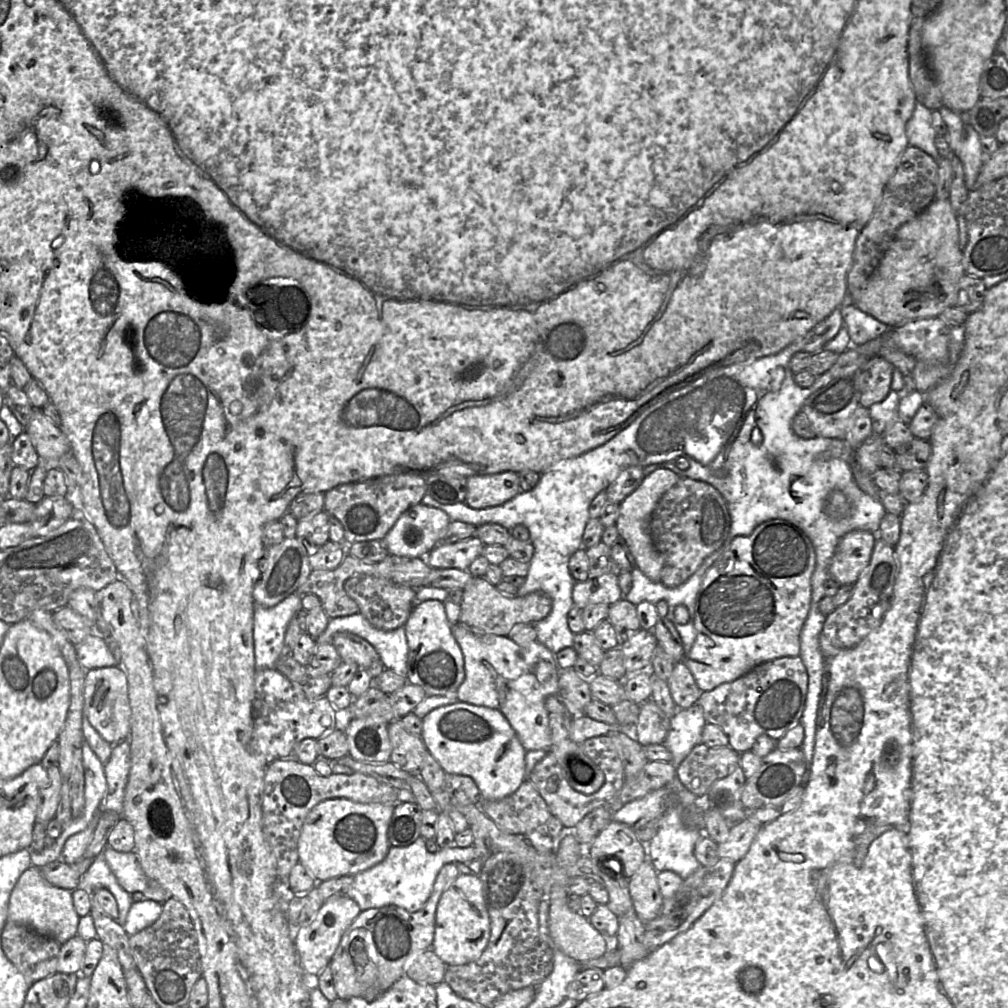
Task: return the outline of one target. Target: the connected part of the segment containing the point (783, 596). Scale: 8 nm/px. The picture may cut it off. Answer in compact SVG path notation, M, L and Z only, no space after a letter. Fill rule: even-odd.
M777 518L765 521L758 525L750 535L737 536L732 541L729 549L710 566L703 578L695 604L696 639L683 659L702 692L713 690L723 683L735 681L762 663L781 657L800 655L800 634L811 607L812 575L815 567L816 551L811 539L801 527L789 520Z

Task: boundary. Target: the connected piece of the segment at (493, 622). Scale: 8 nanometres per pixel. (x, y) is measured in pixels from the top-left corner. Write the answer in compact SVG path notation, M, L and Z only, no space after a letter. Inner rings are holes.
M474 577L463 589L460 606L459 623L466 624L473 633L507 636L516 624L535 624L544 619L552 610L552 599L543 591L535 591L525 596L507 597L485 577Z

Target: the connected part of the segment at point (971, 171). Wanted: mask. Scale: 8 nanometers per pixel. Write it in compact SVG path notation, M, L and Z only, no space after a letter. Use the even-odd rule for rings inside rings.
M944 106L939 111L947 125L950 149L963 164L965 185L969 191L973 190L977 188L977 177L986 159L980 146L980 135L973 126L964 123L959 113Z

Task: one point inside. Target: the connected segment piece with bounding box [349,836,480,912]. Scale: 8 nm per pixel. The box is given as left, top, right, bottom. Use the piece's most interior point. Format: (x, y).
(405, 877)

